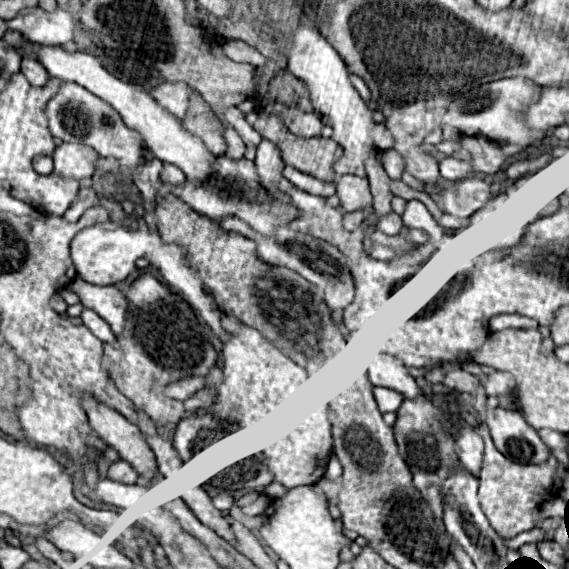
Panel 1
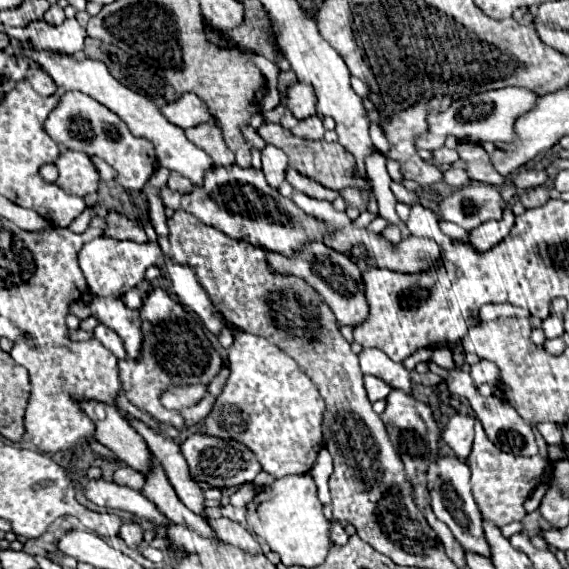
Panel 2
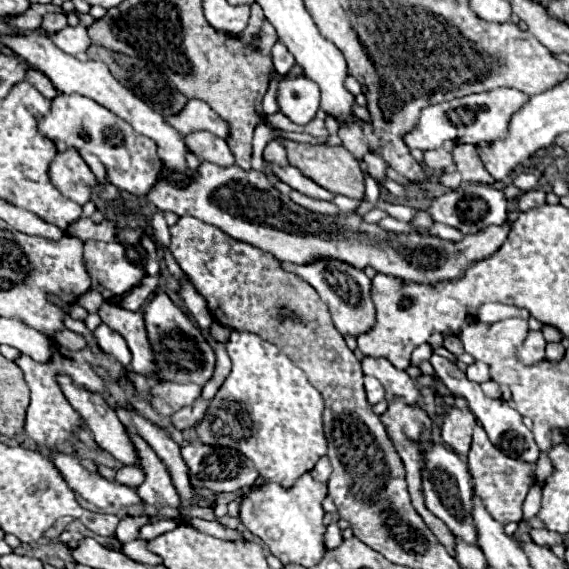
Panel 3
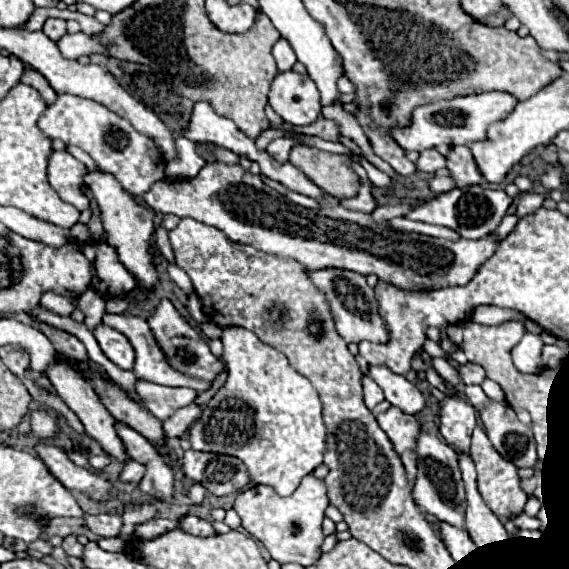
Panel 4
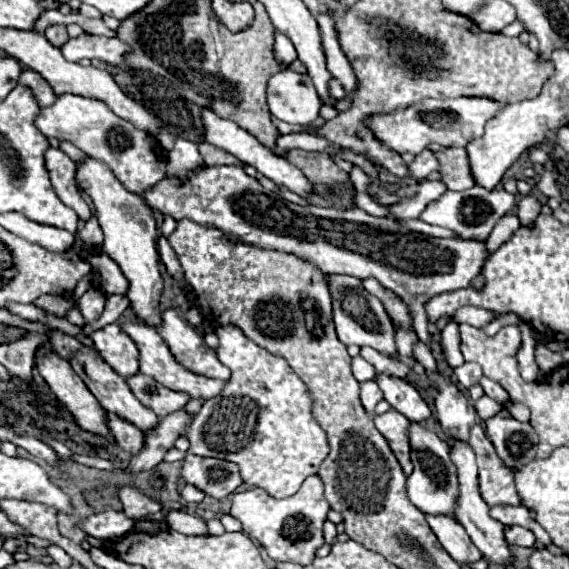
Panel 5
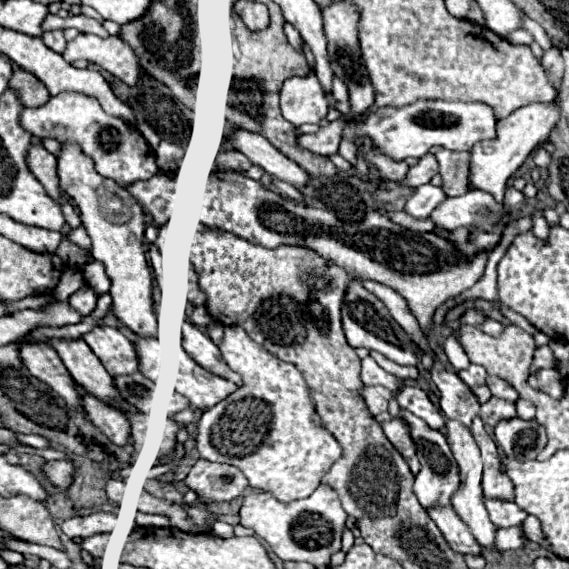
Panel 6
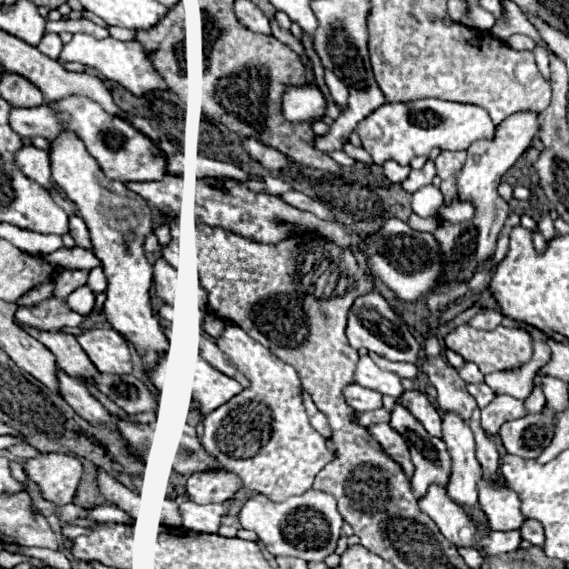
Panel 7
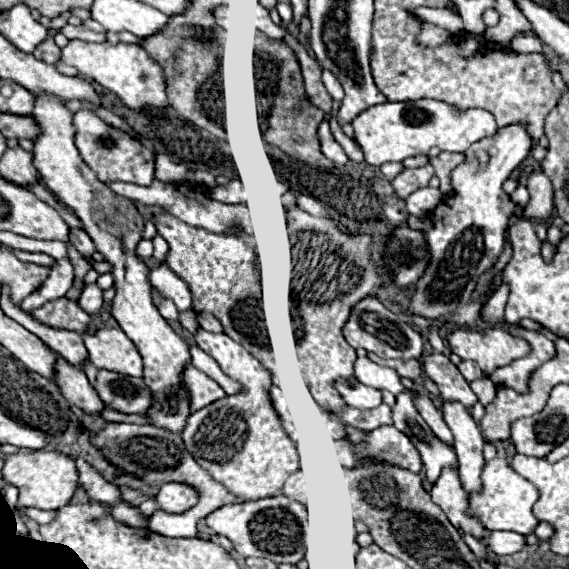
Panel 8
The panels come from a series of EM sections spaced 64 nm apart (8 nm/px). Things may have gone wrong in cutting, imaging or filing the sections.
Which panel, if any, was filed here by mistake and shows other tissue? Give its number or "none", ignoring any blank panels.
none

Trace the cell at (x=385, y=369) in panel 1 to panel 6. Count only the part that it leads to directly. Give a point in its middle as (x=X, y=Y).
(x=415, y=400)

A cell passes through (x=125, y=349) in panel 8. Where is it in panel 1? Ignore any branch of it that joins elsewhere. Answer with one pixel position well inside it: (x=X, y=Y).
(x=97, y=325)

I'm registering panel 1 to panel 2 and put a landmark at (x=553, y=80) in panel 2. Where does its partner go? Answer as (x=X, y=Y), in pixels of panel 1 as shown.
(x=547, y=73)

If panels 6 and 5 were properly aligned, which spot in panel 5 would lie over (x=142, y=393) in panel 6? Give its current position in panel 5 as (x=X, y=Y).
(x=149, y=394)

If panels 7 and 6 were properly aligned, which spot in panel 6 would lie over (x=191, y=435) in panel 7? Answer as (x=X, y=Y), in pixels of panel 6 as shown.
(x=186, y=436)

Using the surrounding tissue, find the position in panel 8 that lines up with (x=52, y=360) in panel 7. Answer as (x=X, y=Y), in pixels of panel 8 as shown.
(x=61, y=360)

